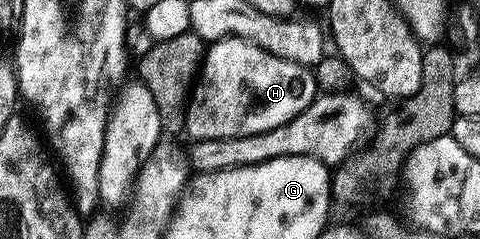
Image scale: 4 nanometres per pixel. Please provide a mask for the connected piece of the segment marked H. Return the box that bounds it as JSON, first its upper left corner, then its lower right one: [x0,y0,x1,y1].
[185,37,315,142]

